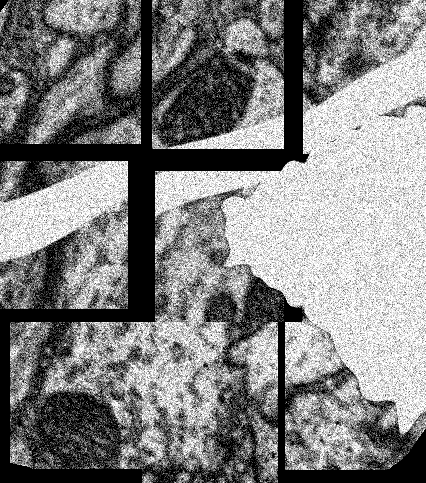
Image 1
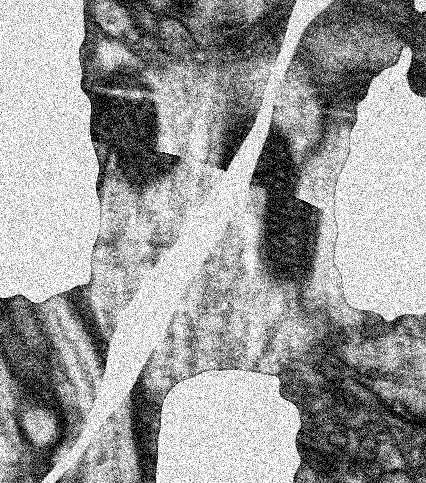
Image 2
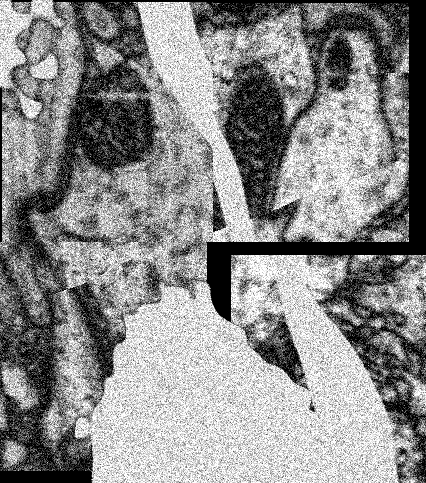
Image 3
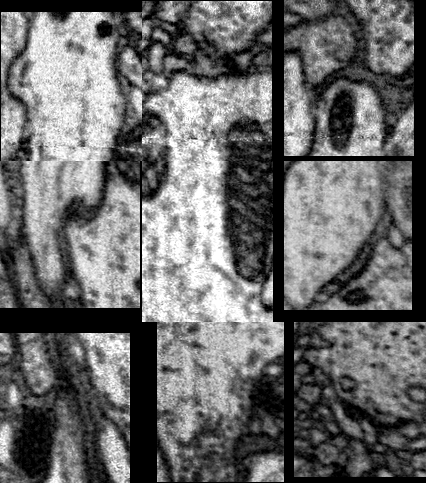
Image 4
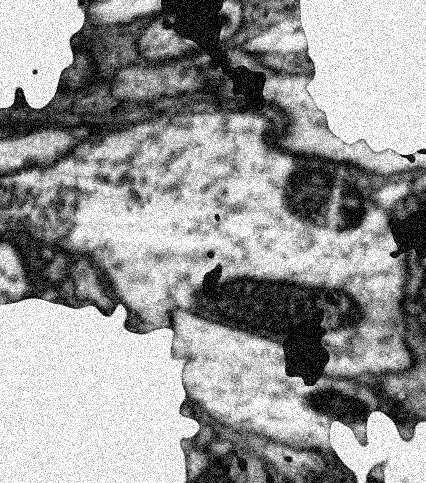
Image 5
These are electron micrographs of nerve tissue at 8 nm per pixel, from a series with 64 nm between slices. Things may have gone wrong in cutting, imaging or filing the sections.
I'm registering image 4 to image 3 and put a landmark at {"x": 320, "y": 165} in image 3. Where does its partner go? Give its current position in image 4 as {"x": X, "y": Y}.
{"x": 315, "y": 219}

